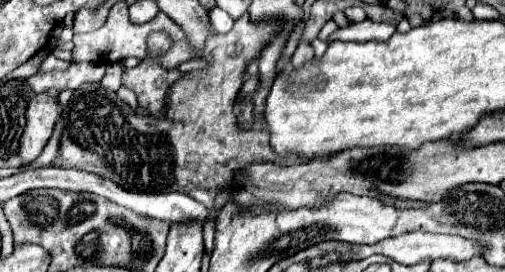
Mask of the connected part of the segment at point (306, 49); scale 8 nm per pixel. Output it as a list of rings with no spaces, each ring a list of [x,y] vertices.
[[[300,41],[293,57],[291,59],[291,65],[294,68],[299,68],[304,65],[306,59],[313,59],[314,49],[310,44],[306,44],[304,41]]]

